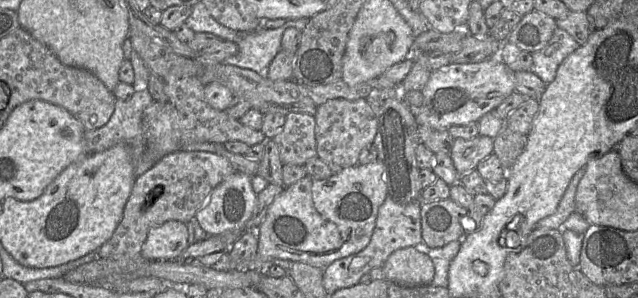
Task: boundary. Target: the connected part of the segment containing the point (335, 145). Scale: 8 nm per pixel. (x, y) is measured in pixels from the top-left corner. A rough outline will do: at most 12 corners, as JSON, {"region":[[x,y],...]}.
{"region":[[366,99],[315,113],[316,151],[333,173],[358,164],[378,119]]}

